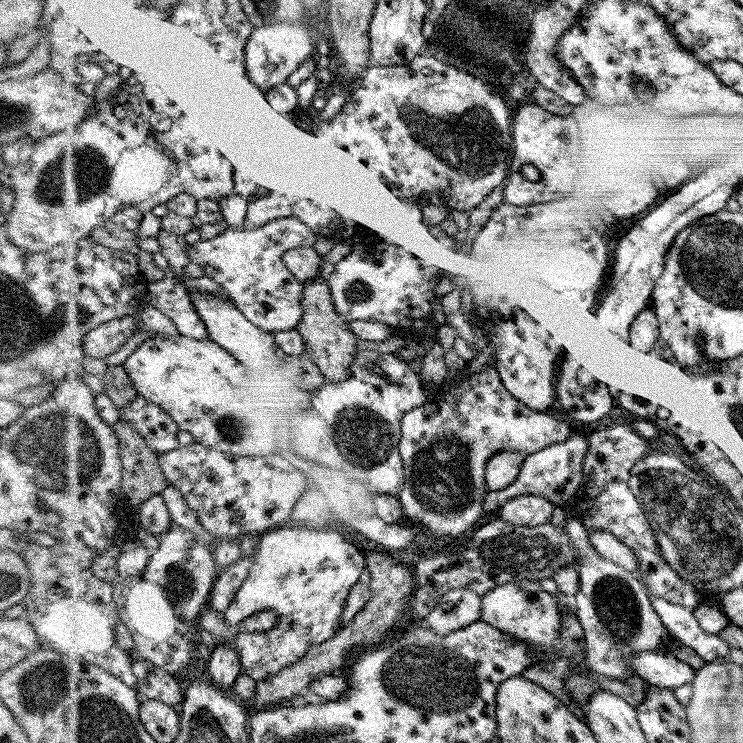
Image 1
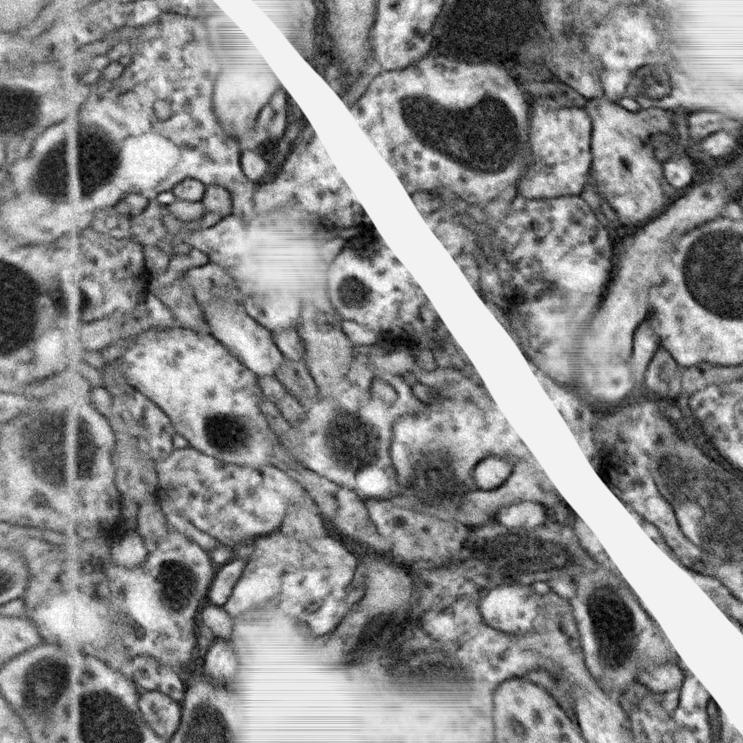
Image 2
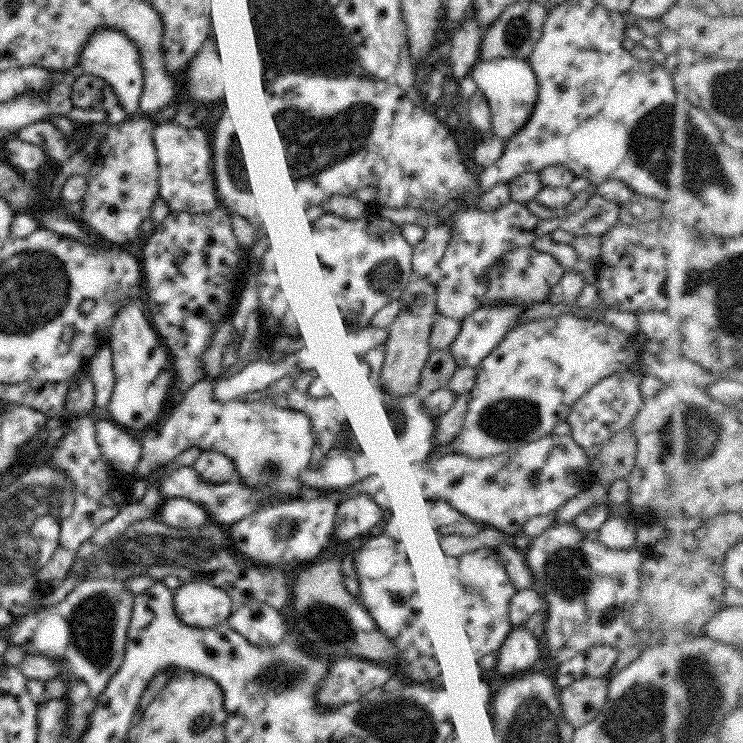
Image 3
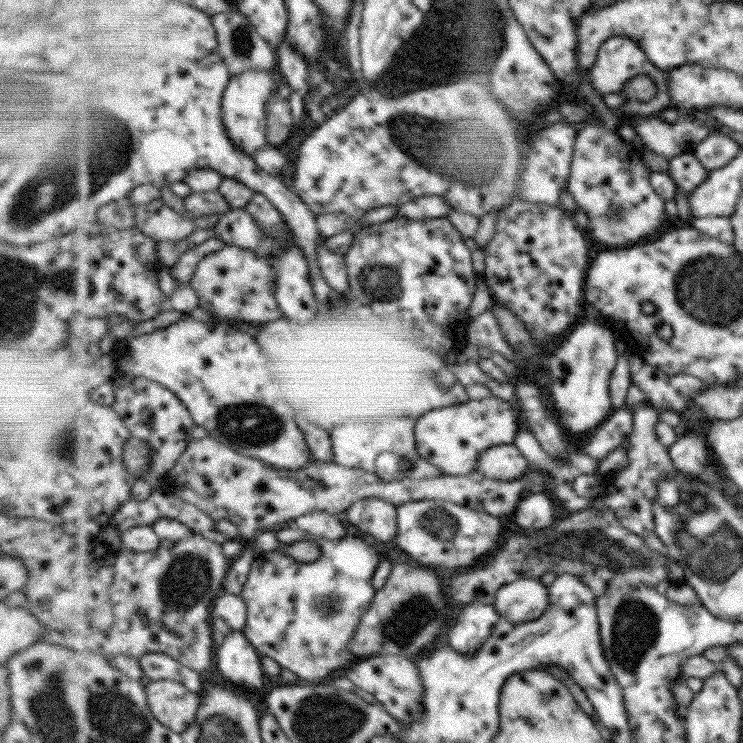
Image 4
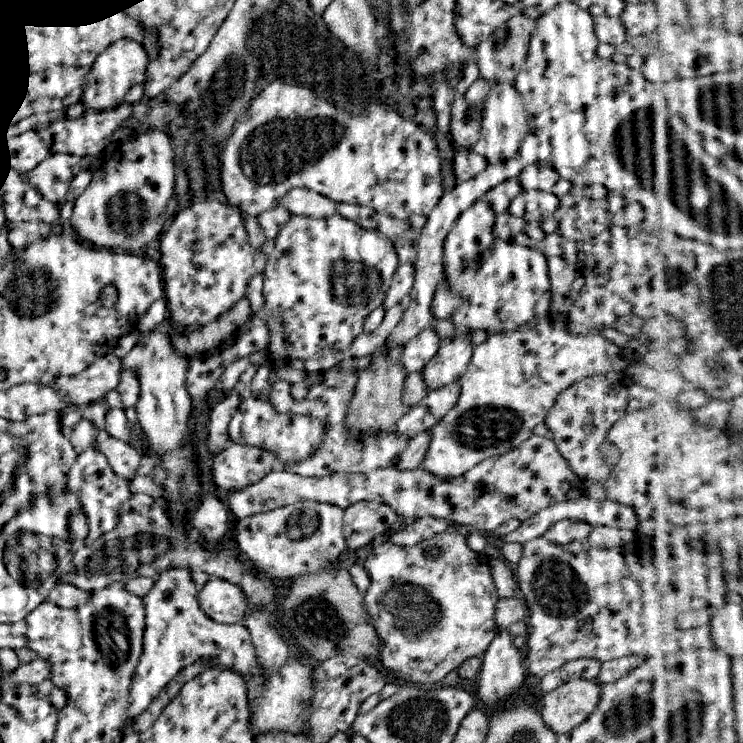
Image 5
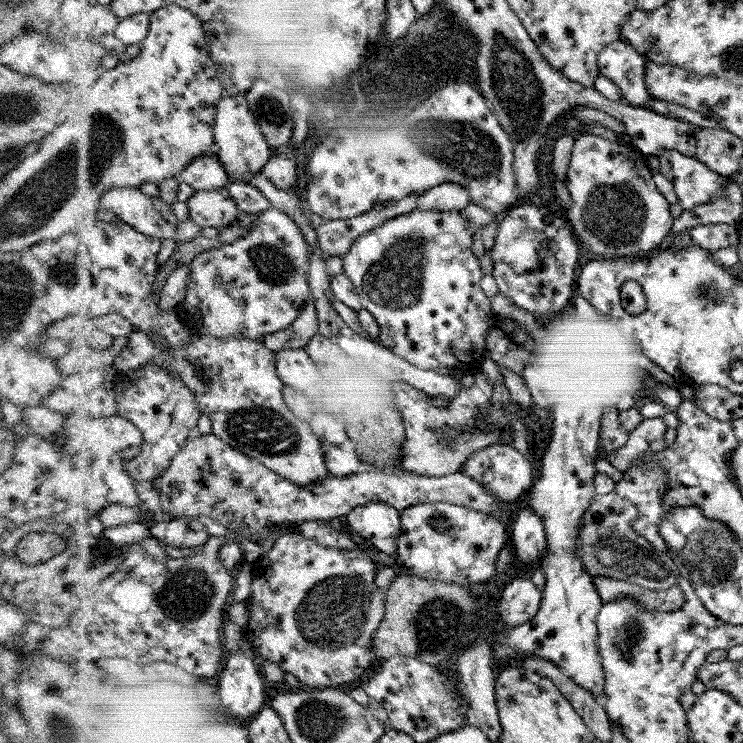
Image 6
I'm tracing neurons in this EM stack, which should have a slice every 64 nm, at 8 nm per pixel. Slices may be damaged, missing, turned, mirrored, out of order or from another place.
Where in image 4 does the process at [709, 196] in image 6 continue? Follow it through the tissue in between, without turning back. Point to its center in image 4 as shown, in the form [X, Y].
[688, 173]

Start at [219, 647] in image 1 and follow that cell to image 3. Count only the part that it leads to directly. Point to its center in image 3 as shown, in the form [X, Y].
[518, 651]

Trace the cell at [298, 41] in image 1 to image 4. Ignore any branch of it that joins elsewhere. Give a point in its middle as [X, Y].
[246, 107]

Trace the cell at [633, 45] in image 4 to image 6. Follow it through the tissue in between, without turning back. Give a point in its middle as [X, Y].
[625, 66]

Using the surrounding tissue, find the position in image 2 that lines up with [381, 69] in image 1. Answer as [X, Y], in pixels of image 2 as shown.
[385, 74]

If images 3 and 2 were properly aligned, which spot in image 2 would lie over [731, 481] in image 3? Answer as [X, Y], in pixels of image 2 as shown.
[18, 496]

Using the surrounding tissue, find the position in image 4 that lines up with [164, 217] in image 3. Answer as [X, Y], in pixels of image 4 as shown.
[567, 214]

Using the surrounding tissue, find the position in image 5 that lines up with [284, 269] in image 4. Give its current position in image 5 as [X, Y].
[458, 269]

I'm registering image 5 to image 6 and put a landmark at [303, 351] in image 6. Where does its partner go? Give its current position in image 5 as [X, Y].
[439, 351]

